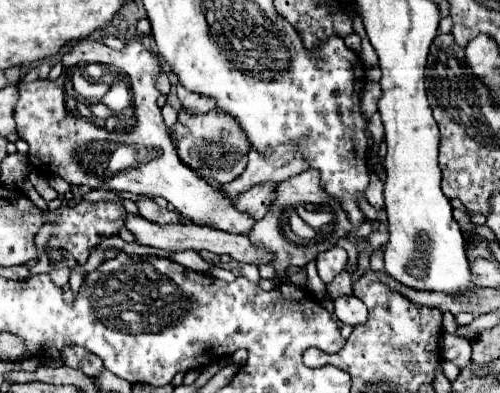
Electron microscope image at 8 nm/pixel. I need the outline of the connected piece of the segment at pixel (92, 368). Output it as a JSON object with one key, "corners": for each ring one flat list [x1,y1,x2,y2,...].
{"corners":[[87,354,87,362,89,362,89,364,81,364,81,370,83,370,87,376,93,376,93,374,97,374,97,372,103,370,103,362,101,362,99,356]]}

